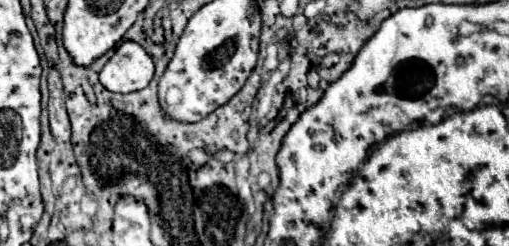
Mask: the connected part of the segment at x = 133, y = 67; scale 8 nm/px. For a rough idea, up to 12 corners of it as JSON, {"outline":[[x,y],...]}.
{"outline":[[124,41],[100,71],[112,93],[144,89],[154,63]]}

